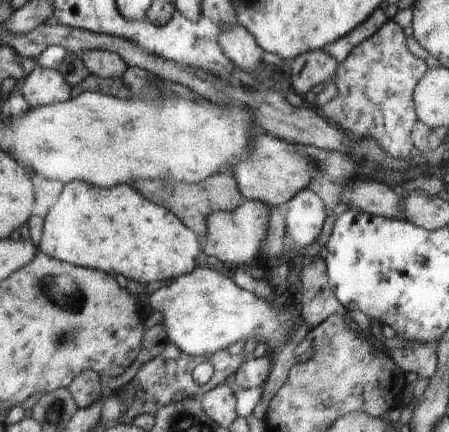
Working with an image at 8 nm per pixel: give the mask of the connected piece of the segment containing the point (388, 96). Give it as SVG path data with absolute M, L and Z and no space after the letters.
M392 19L377 34L354 46L352 54L339 64L336 97L322 106L322 113L338 127L359 139L374 139L390 157L408 159L414 155L412 130L417 123L412 91L426 74L426 63L406 49L402 27Z

